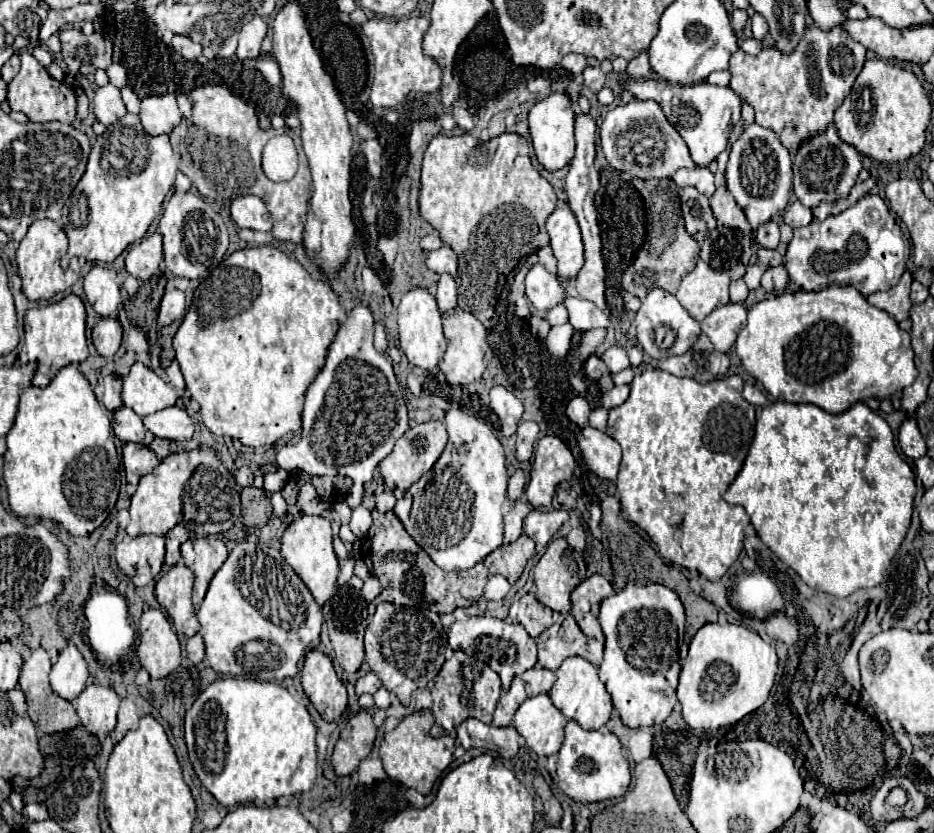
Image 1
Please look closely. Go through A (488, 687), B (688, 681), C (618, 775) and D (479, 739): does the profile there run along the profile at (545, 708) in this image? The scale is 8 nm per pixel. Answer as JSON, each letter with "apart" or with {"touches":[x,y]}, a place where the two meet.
{"A":"apart","B":"apart","C":{"touches":[563,737]},"D":{"touches":[516,730]}}

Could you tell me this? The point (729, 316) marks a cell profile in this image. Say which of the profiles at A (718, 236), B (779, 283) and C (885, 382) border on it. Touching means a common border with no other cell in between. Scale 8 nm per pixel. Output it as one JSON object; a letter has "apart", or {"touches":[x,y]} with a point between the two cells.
{"A":{"touches":[715,309]},"B":"apart","C":{"touches":[743,326]}}

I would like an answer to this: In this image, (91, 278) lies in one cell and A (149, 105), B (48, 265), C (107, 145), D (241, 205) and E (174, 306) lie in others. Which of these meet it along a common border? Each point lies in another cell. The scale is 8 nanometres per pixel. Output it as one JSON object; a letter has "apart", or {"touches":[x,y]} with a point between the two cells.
{"A":"apart","B":"apart","C":{"touches":[102,263]},"D":"apart","E":"apart"}

